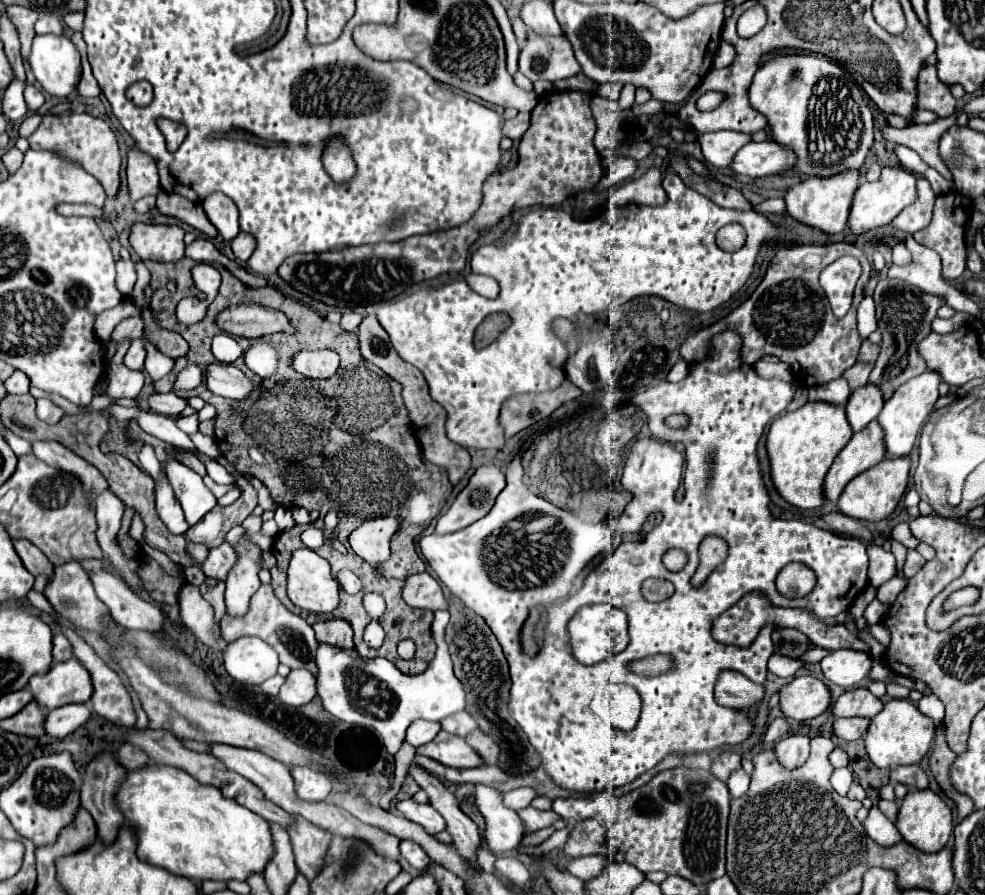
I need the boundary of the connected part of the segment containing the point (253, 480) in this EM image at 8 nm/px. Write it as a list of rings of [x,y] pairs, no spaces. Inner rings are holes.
[[[250,477],[250,484],[254,489],[256,489],[256,493],[258,493],[258,505],[264,509],[264,511],[274,511],[278,505],[274,503],[274,499],[270,497],[270,491],[268,491],[268,487],[258,479],[258,477]]]

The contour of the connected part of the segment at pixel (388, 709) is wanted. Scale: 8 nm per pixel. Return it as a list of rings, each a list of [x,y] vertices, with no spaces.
[[[448,611],[434,613],[434,641],[438,645],[436,657],[428,665],[428,669],[420,675],[404,675],[396,669],[388,659],[362,659],[356,653],[342,651],[338,647],[320,643],[316,653],[318,663],[318,697],[328,713],[346,721],[350,725],[374,727],[388,749],[390,755],[396,755],[404,743],[404,733],[408,725],[416,719],[426,721],[442,721],[466,707],[466,693],[460,681],[452,671],[452,659],[448,653],[448,645],[444,641],[444,629],[448,625]]]

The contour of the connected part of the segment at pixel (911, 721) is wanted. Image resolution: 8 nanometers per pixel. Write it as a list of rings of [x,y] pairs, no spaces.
[[[890,699],[884,703],[884,709],[872,719],[864,741],[868,757],[876,767],[888,769],[898,765],[914,765],[920,763],[922,757],[926,757],[930,743],[934,741],[934,721],[930,717],[924,717],[918,707],[910,699]]]

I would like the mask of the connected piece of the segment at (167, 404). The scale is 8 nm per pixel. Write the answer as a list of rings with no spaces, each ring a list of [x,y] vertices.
[[[152,393],[150,397],[148,397],[148,407],[150,407],[150,411],[154,411],[154,413],[162,413],[162,415],[168,415],[168,417],[178,417],[184,409],[186,409],[186,405],[188,405],[188,401],[186,399],[182,399],[182,397],[178,397],[178,395],[174,395],[174,393]]]

